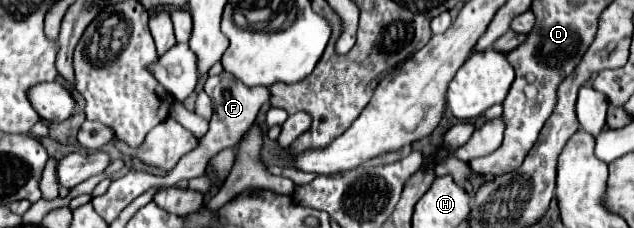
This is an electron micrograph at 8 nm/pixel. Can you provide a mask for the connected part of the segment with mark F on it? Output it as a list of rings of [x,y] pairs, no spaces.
[[[221,72],[219,76],[209,76],[207,82],[205,82],[205,92],[209,94],[209,98],[213,102],[213,118],[209,122],[209,132],[199,140],[197,148],[193,152],[189,152],[187,156],[183,156],[179,160],[179,164],[167,176],[161,176],[163,178],[161,188],[163,186],[177,186],[177,184],[183,184],[191,178],[203,176],[205,168],[207,168],[207,160],[211,160],[217,152],[221,152],[225,148],[237,146],[241,142],[243,134],[255,122],[259,108],[263,104],[267,104],[269,98],[271,98],[269,88],[259,88],[259,86],[249,88],[249,86],[245,86],[243,82],[239,82],[235,76],[231,76],[227,72]]]

